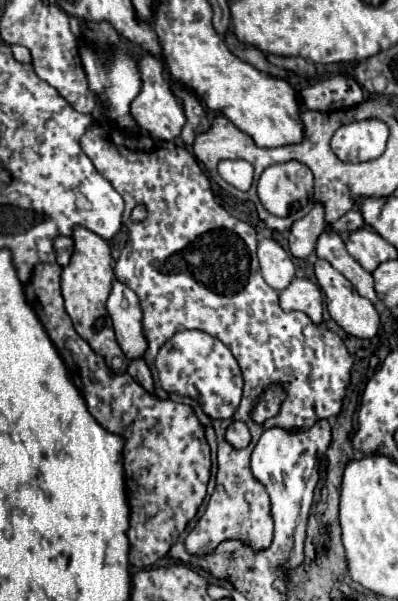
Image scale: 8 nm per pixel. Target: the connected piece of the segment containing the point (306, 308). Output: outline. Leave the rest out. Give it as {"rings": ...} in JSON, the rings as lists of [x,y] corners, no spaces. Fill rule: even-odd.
{"rings":[[[294,278],[288,288],[280,292],[280,306],[282,310],[302,310],[304,314],[310,316],[312,322],[320,324],[322,322],[322,294],[320,288],[310,282],[308,278]]]}

